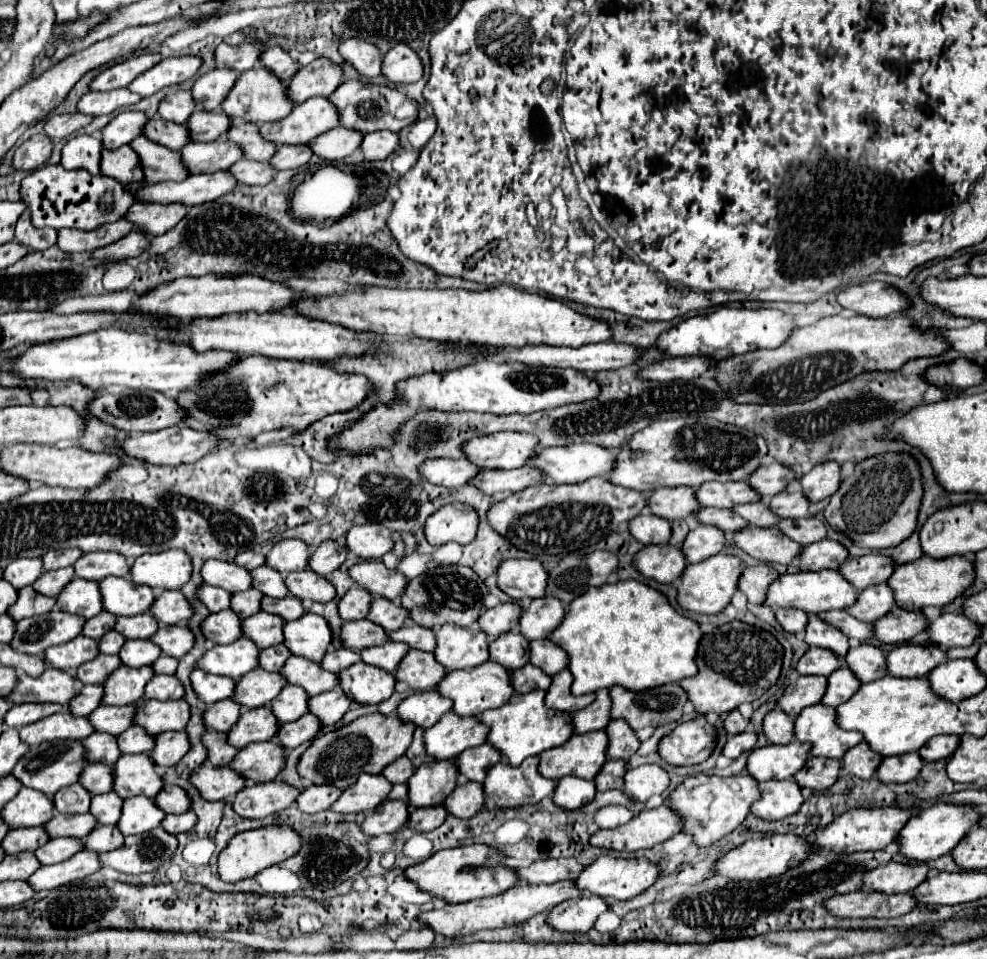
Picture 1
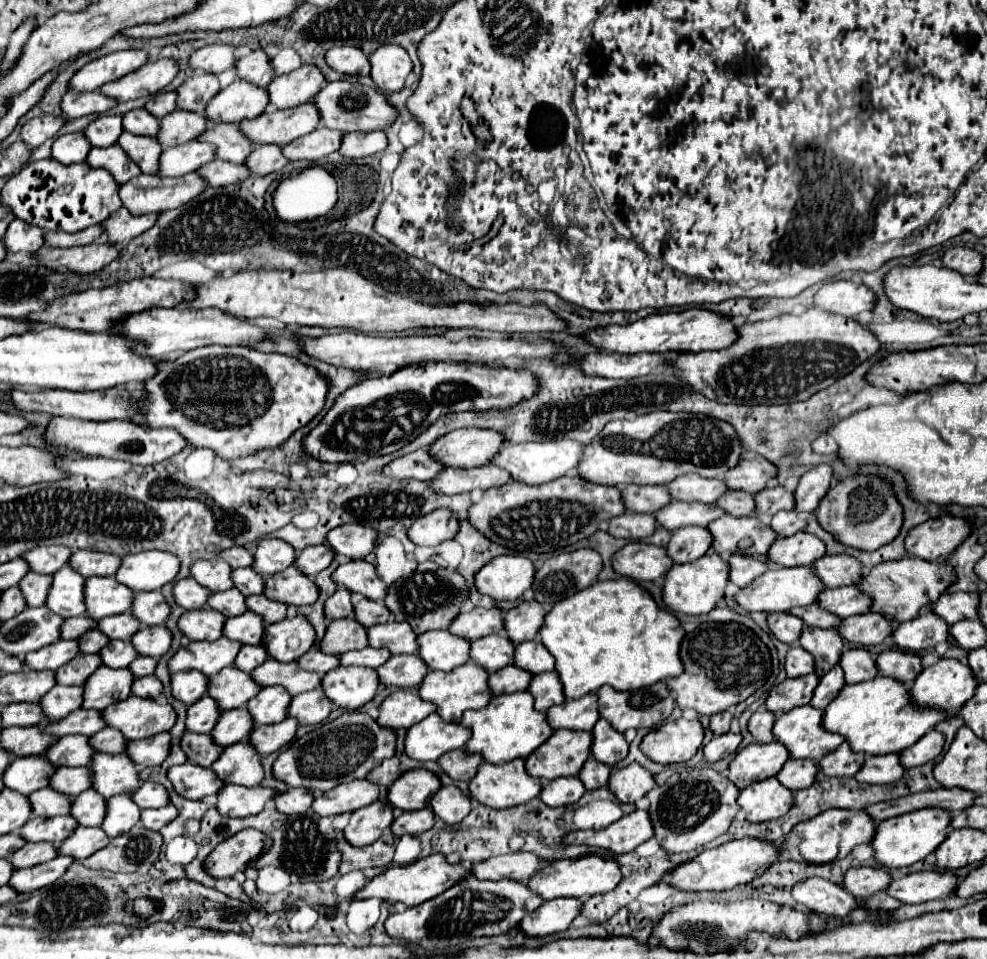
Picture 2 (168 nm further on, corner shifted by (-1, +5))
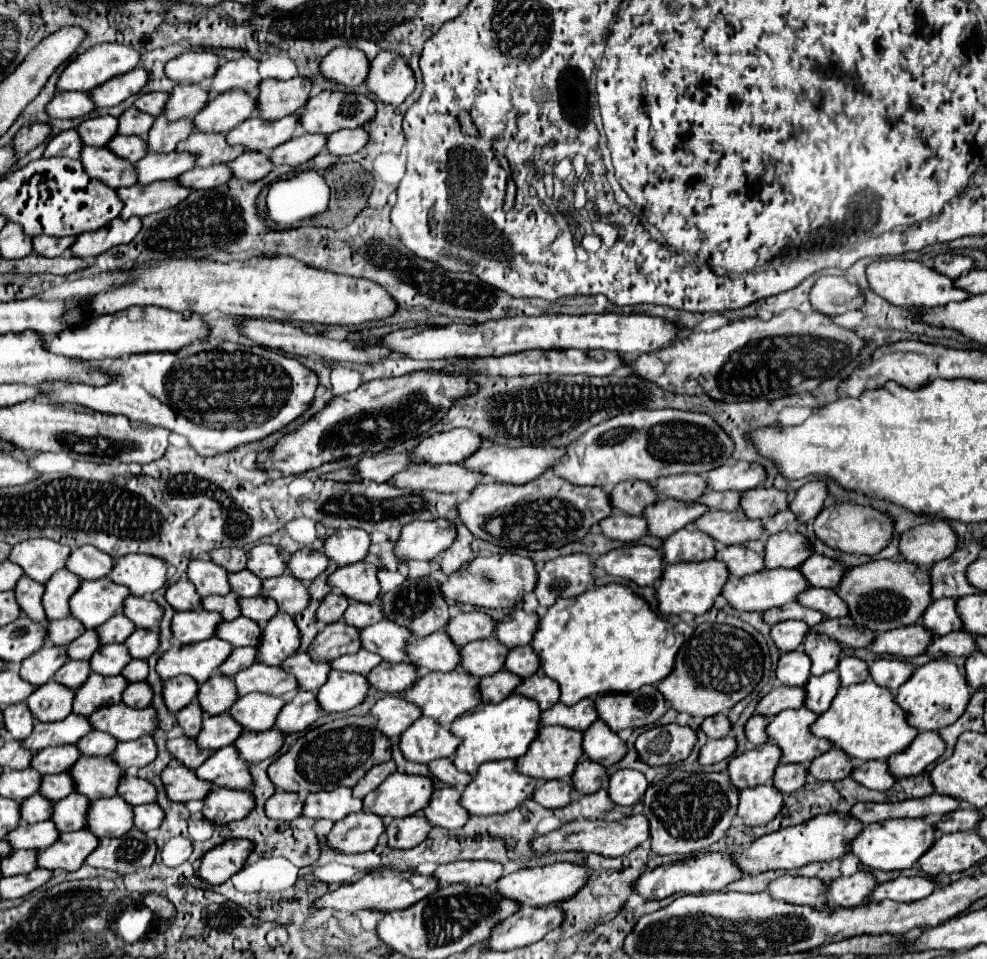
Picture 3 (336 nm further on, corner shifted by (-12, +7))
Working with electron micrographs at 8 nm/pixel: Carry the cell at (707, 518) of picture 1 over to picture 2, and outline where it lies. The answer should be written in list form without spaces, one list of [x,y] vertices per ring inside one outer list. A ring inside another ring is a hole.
[[[671,501],[659,511],[655,511],[655,521],[657,525],[665,527],[667,531],[675,531],[687,525],[701,525],[707,527],[707,523],[715,521],[717,517],[725,515],[723,509],[717,505],[701,505],[699,501],[695,503],[683,503],[683,501]]]

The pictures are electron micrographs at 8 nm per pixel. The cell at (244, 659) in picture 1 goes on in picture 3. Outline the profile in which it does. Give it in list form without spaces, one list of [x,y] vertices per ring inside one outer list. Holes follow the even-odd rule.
[[[218,637],[190,645],[178,645],[168,649],[158,659],[156,671],[162,679],[170,679],[176,675],[190,675],[198,683],[204,683],[218,671],[218,667],[228,659],[230,653],[232,645],[224,643]]]

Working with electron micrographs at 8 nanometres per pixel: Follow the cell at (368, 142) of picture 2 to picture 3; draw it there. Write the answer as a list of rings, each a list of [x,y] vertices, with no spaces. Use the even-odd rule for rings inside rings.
[[[344,129],[344,131],[336,131],[336,133],[328,135],[328,147],[326,149],[332,155],[344,157],[344,155],[358,153],[368,143],[370,143],[370,135],[364,129]]]

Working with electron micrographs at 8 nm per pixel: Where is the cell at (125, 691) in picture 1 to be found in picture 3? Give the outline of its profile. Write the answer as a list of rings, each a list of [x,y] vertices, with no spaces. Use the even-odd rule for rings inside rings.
[[[90,673],[88,681],[84,683],[84,687],[80,687],[76,691],[74,713],[92,715],[94,711],[98,711],[104,705],[120,703],[122,693],[124,693],[126,687],[128,687],[128,681],[126,681],[124,675],[104,677],[104,675]]]

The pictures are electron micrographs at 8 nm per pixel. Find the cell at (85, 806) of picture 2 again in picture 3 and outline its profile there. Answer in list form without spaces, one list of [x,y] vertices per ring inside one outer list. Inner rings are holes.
[[[72,793],[56,801],[52,821],[56,823],[56,827],[60,827],[60,833],[78,831],[88,825],[88,809],[90,809],[90,799],[86,795]]]

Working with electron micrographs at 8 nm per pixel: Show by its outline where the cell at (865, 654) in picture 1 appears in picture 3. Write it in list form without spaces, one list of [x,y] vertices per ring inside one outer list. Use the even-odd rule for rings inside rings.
[[[850,655],[850,657],[840,659],[838,675],[840,675],[840,683],[846,687],[846,685],[854,685],[854,683],[864,683],[866,679],[870,679],[870,669],[864,659]]]

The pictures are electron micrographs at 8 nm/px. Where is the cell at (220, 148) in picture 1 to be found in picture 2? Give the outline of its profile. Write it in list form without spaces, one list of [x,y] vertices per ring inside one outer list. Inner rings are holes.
[[[189,141],[187,145],[177,145],[161,153],[161,169],[157,171],[157,175],[181,177],[185,173],[193,173],[195,169],[213,159],[215,159],[215,147],[211,143]]]

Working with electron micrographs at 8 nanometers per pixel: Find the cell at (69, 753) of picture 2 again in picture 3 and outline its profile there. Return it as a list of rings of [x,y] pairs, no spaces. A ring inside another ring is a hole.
[[[58,745],[58,747],[48,747],[38,751],[30,767],[40,771],[40,775],[52,775],[52,773],[68,771],[80,757],[82,753],[76,745]]]

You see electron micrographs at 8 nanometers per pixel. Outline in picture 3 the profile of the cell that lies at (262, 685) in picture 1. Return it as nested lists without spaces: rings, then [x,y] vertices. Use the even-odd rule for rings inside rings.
[[[216,673],[212,675],[212,679],[200,685],[196,699],[208,715],[218,715],[230,711],[238,697],[240,695],[236,693],[236,683],[230,677]]]

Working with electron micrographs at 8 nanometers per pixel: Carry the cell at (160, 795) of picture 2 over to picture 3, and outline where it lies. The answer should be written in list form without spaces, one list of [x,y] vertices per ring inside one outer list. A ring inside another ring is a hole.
[[[124,777],[120,783],[120,791],[118,791],[124,799],[128,799],[128,803],[132,805],[146,805],[146,803],[156,803],[156,787],[140,777]]]

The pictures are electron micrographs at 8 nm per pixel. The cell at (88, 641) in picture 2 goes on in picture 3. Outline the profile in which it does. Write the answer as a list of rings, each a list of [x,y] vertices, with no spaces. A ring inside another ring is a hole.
[[[88,629],[68,645],[68,657],[70,659],[88,659],[90,655],[94,655],[94,651],[100,649],[100,645],[102,643],[100,643],[98,633],[94,629]]]

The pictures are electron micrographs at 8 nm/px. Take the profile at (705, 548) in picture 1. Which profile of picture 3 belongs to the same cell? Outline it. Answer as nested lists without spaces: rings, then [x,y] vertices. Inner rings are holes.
[[[690,527],[676,531],[676,535],[666,537],[662,551],[664,551],[666,563],[708,561],[716,555],[714,539],[704,531],[698,531],[698,529],[690,531]]]

